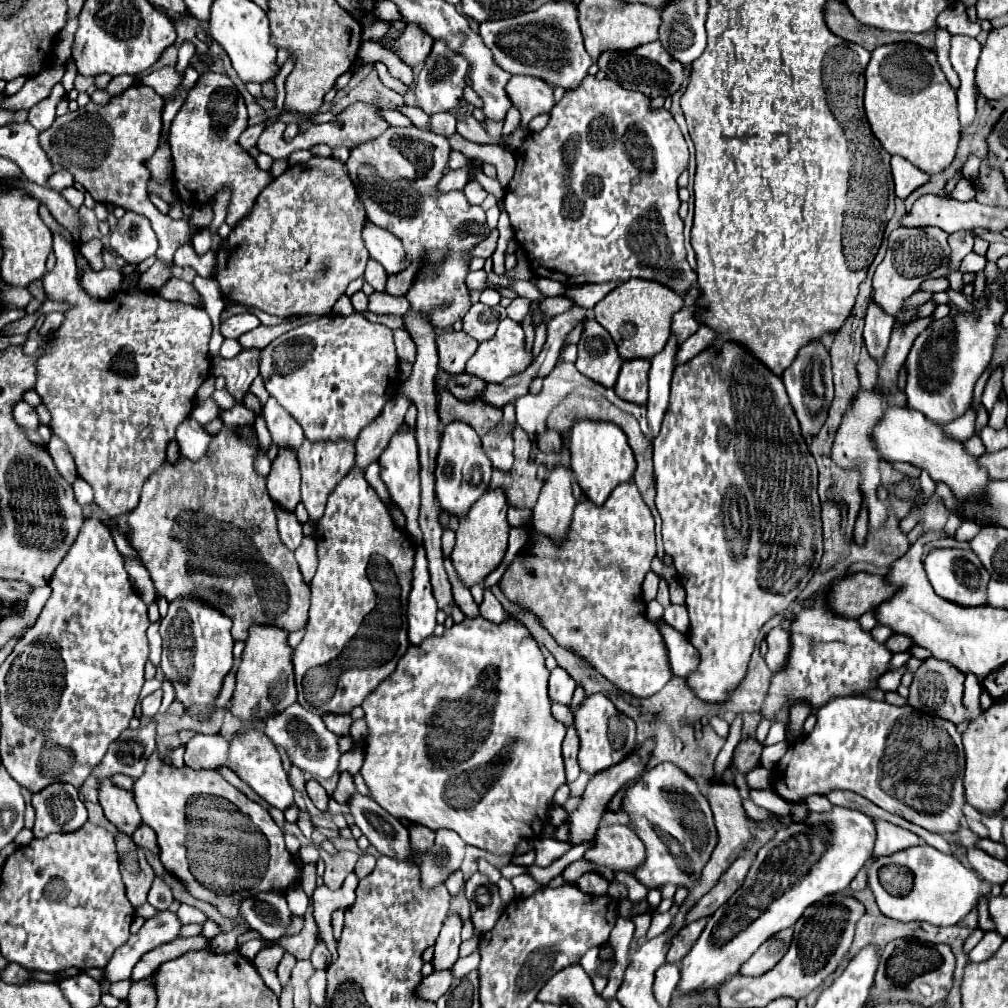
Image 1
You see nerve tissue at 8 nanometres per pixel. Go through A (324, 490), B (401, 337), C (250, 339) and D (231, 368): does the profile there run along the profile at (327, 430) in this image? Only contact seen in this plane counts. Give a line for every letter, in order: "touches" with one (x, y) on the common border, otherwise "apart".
A: touches (330, 439)
B: touches (395, 347)
C: touches (288, 331)
D: touches (259, 362)

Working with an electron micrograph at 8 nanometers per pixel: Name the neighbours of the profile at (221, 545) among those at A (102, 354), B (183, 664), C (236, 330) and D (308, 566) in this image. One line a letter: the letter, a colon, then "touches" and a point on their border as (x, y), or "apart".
A: touches (144, 484)
B: touches (211, 606)
C: apart
D: touches (299, 568)

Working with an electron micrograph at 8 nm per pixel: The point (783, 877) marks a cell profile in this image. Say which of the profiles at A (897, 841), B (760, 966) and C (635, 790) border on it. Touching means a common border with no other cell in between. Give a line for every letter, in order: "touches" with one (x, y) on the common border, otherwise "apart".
A: touches (876, 838)
B: touches (760, 945)
C: apart

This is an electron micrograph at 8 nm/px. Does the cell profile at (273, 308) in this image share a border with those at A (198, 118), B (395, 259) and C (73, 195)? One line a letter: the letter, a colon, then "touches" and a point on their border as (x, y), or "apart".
A: touches (253, 205)
B: touches (362, 239)
C: apart

